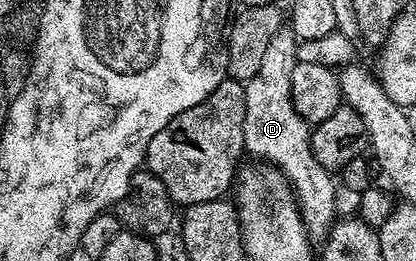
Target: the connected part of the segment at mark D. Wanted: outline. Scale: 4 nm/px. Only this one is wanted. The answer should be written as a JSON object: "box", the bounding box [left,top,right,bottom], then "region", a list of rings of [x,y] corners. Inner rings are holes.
{"box":[243,29,339,241],"region":[[[283,29],[271,37],[271,45],[267,45],[267,54],[259,64],[259,73],[245,83],[243,137],[245,150],[257,158],[254,160],[272,165],[288,179],[305,228],[314,240],[321,241],[328,236],[329,228],[338,218],[339,187],[331,171],[315,159],[310,147],[310,124],[305,123],[299,113],[295,113],[295,105],[291,101],[291,73],[297,64],[298,42],[289,29]]]}

